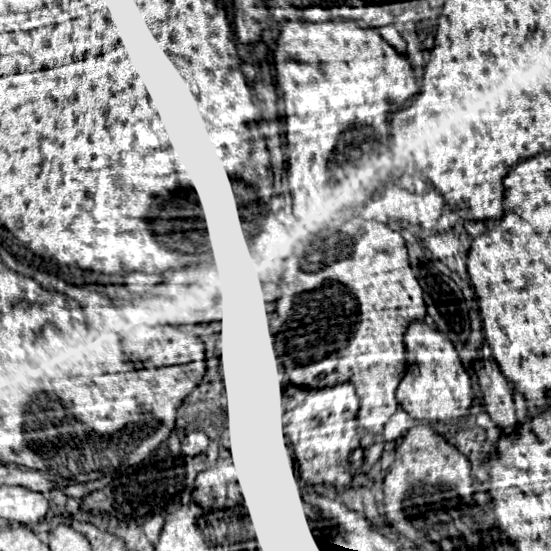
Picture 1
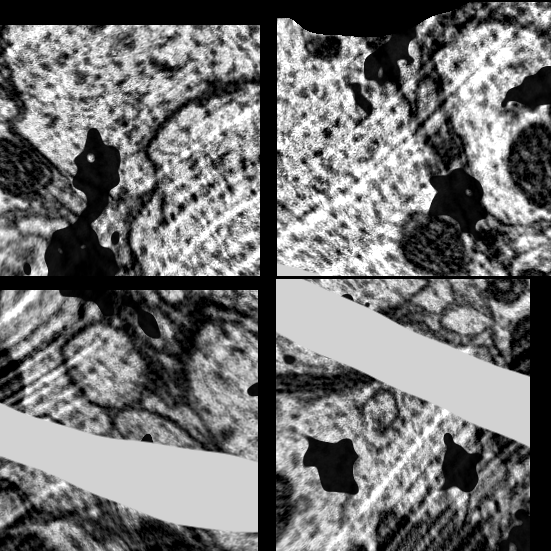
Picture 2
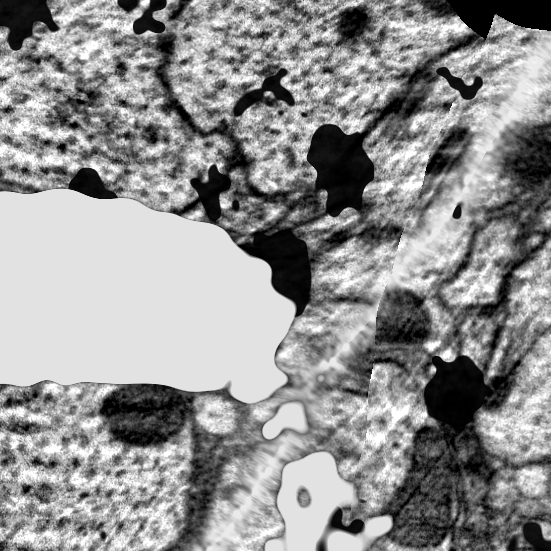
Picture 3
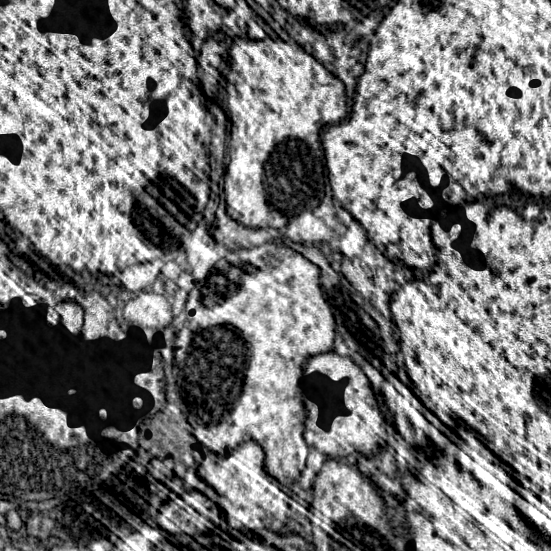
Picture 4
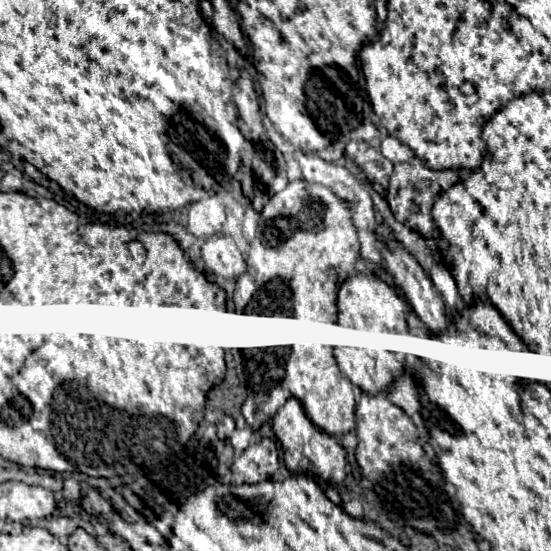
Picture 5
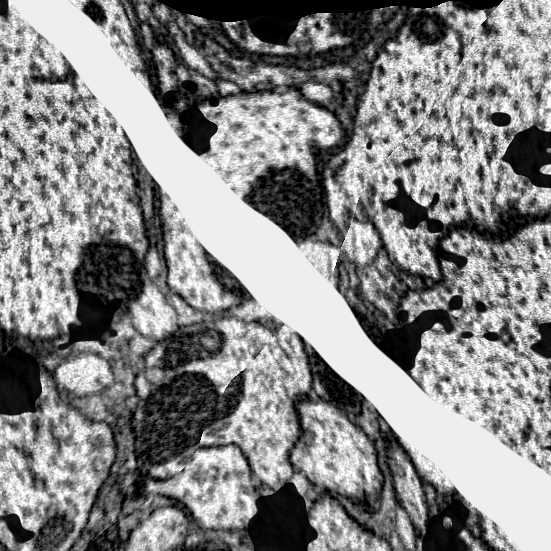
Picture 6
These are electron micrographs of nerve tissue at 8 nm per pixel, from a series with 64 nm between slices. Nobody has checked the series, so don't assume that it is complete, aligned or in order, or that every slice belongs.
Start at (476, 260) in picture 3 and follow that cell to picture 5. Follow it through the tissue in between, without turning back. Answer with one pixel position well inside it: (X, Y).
(303, 448)

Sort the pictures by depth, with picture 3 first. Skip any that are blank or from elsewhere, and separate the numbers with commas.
3, 5, 2, 4, 1, 6

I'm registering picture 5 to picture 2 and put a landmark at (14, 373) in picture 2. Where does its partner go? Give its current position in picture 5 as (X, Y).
(291, 307)

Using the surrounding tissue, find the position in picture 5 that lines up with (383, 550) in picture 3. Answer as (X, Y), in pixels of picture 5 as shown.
(38, 384)

